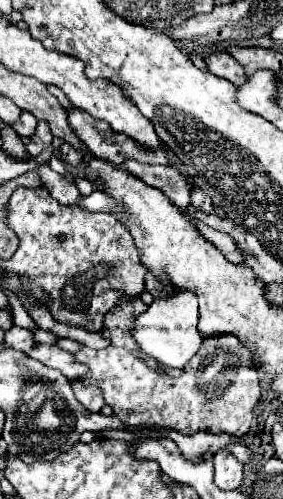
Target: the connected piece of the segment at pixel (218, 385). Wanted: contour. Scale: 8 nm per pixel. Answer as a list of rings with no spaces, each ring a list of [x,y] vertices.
[[[203,337],[199,353],[185,365],[183,375],[177,379],[171,379],[167,375],[157,373],[155,369],[147,367],[141,359],[133,357],[129,349],[121,349],[115,345],[109,345],[107,349],[89,349],[81,347],[79,353],[75,353],[75,359],[83,365],[87,365],[87,375],[81,377],[83,385],[97,385],[103,393],[103,399],[107,405],[113,407],[113,413],[127,425],[161,425],[167,429],[175,429],[179,433],[191,435],[197,431],[211,431],[211,433],[231,433],[235,437],[243,437],[253,419],[253,407],[257,405],[261,397],[261,379],[255,365],[251,365],[251,349],[239,341],[239,337]]]

